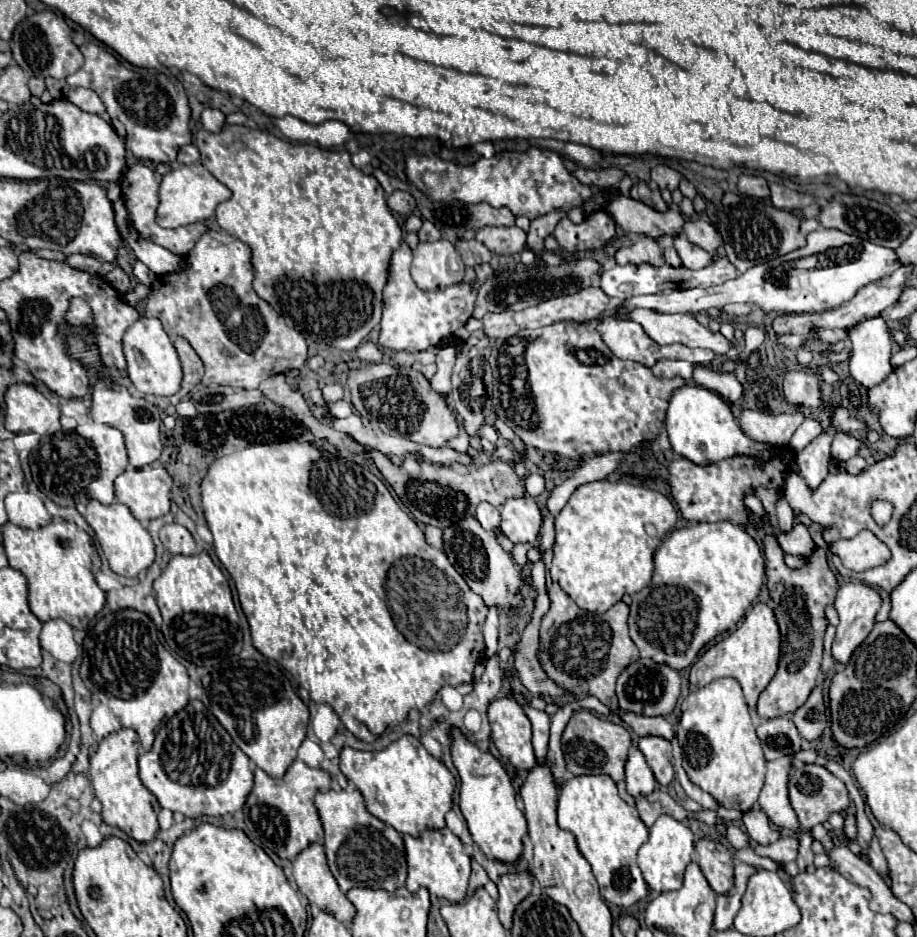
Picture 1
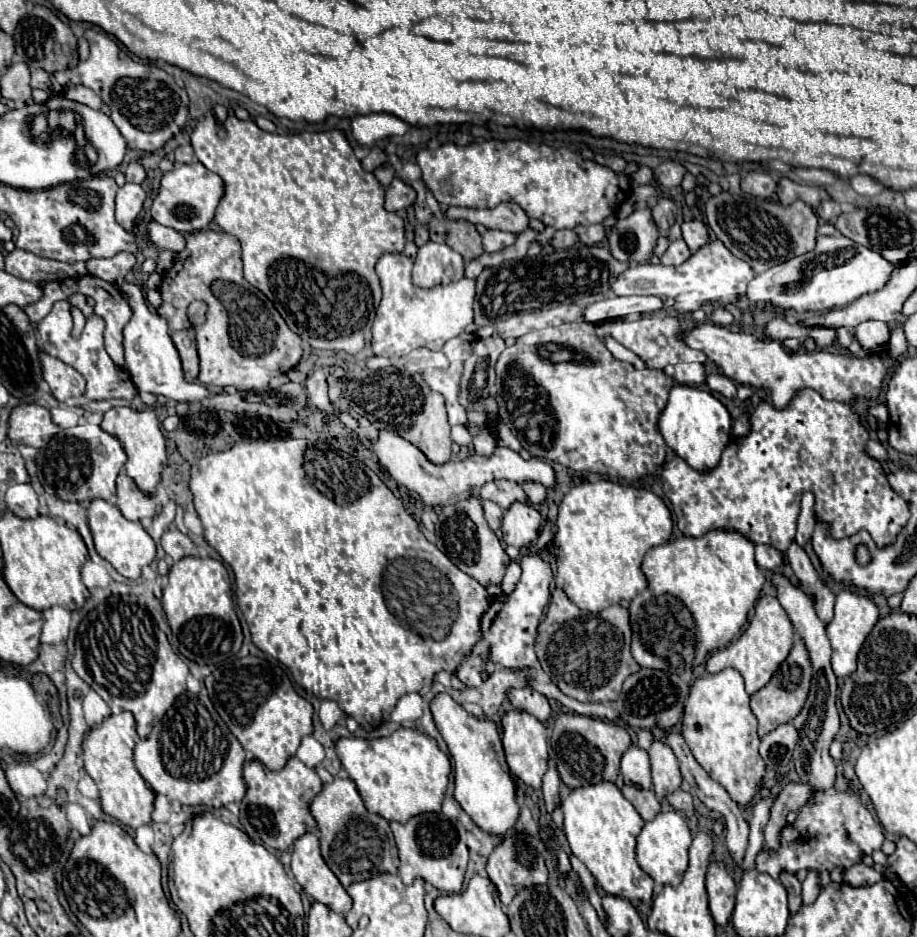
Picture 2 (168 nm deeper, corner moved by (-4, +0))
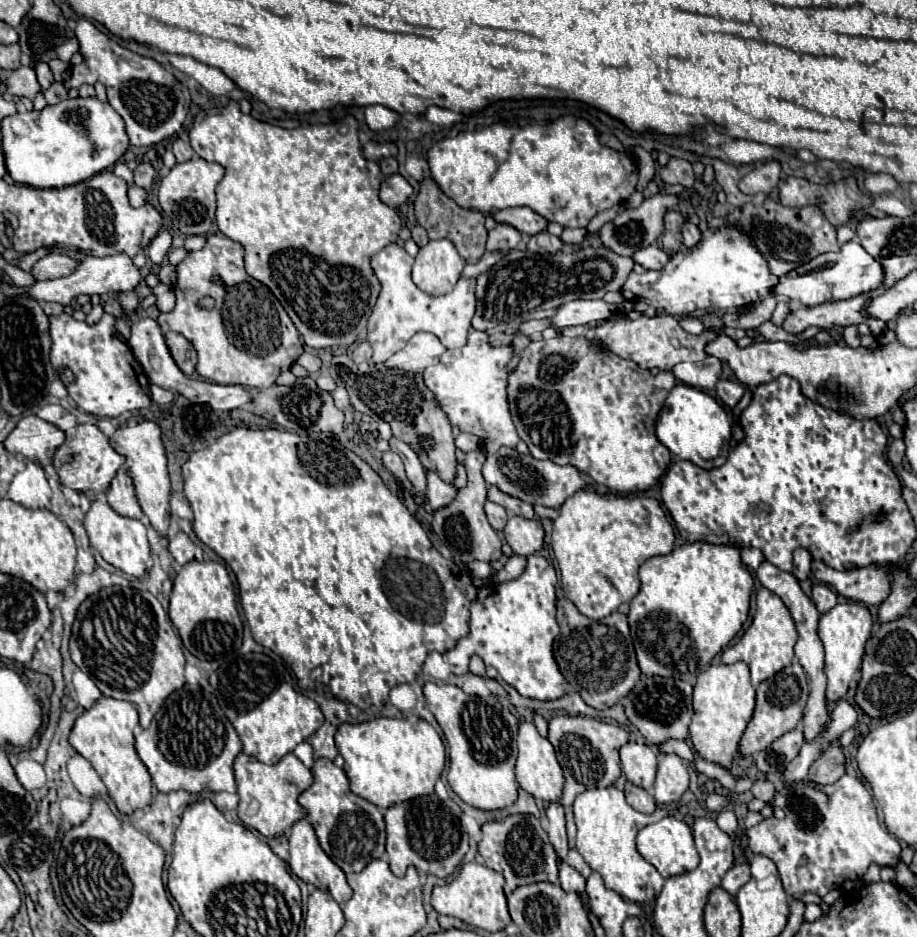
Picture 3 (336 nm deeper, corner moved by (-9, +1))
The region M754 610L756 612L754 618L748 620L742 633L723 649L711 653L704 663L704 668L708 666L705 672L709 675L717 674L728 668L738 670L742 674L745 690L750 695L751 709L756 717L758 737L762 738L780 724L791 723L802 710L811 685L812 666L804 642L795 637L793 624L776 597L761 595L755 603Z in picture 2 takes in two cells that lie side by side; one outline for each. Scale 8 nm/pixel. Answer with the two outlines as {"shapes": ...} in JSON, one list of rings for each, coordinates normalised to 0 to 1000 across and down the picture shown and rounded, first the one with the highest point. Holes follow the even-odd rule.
{"shapes":[[[[830,635],[823,644],[822,651],[824,653],[822,660],[816,662],[809,676],[788,693],[775,697],[768,708],[768,713],[772,711],[769,717],[773,720],[794,713],[805,715],[810,721],[816,742],[827,739],[838,730],[853,707],[862,699],[868,682],[865,666],[846,637]]],[[[867,682],[862,699],[853,707],[835,732],[818,742],[818,751],[826,769],[827,787],[831,788],[851,773],[863,772],[875,758],[881,745],[885,725],[885,711],[877,685]]]]}

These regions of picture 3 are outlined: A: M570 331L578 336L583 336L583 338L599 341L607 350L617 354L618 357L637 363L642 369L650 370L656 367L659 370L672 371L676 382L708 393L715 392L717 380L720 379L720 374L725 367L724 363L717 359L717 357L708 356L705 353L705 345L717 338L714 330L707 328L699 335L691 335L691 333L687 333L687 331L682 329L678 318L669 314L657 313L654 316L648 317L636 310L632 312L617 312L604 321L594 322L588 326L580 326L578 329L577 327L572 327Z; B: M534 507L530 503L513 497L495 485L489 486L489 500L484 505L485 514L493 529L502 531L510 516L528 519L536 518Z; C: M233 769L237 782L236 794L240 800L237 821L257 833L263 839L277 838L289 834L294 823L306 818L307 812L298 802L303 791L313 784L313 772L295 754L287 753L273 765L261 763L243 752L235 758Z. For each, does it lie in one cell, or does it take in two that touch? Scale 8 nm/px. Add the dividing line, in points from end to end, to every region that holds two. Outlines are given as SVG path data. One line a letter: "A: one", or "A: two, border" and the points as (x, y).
A: two, border (708, 356), (696, 361), (678, 362), (672, 370)
B: two, border (489, 498), (492, 502), (499, 504), (509, 516)
C: one

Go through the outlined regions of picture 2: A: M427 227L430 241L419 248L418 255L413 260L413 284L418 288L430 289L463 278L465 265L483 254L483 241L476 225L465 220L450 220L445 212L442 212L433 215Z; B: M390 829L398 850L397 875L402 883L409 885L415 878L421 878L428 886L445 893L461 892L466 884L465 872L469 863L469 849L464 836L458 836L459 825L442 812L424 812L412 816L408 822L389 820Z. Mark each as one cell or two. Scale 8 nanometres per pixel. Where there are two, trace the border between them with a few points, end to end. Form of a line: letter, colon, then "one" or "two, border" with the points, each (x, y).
A: two, border (430, 241), (449, 245), (465, 264)
B: one

